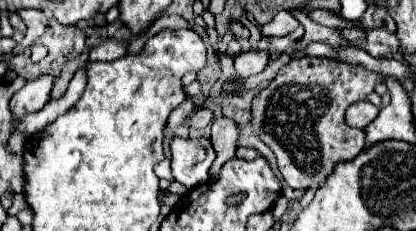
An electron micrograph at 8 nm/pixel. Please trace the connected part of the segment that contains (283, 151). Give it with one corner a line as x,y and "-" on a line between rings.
303,56
303,58
293,58
289,64
285,64
279,70
279,74
271,80
271,84
253,98
251,128
273,150
273,154
277,156
279,172
283,174
283,180
291,188
311,190
311,188
321,186
337,162
351,160
365,148
365,130
349,126
345,122
345,112
351,104
367,100
375,84
383,84
383,82
385,78
381,74
363,70
359,66
343,64
343,62
329,60
329,58
305,58

